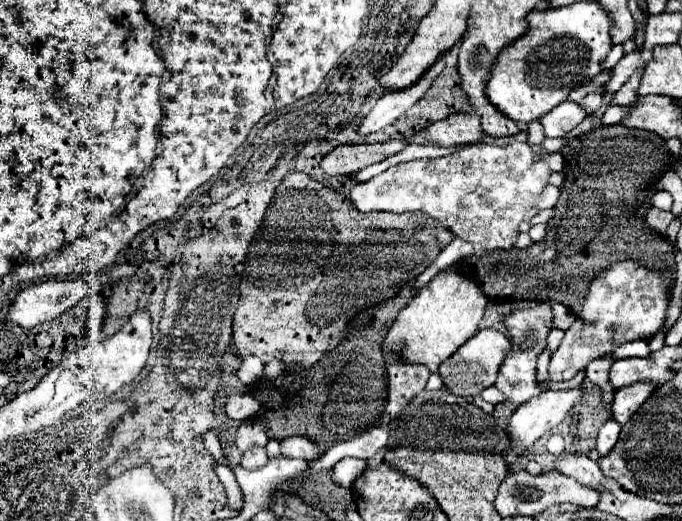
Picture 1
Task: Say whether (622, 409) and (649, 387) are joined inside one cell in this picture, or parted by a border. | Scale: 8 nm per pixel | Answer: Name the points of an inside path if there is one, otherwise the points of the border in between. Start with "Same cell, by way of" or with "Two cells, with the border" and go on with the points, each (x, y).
Same cell, by way of (635, 398)

